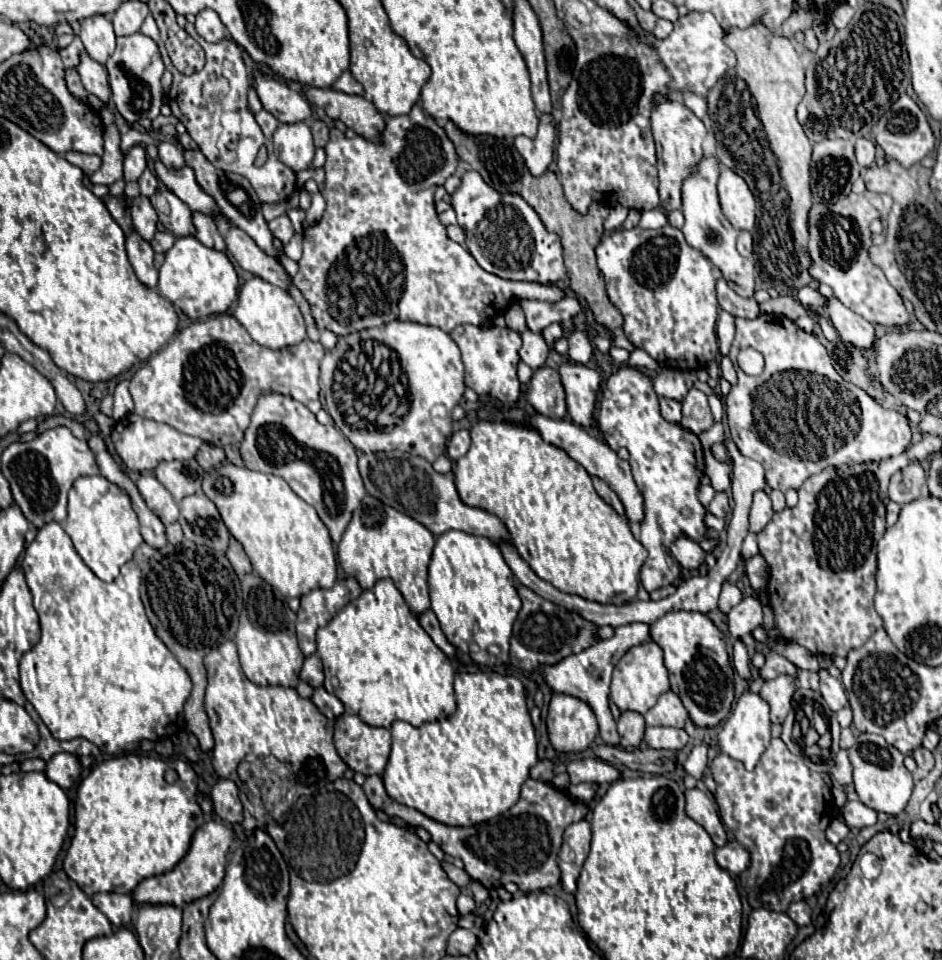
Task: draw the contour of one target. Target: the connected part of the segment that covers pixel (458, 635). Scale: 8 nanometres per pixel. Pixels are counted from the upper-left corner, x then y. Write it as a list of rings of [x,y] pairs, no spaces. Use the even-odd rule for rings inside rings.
[[[447,531],[437,537],[429,563],[429,595],[431,609],[435,611],[445,637],[469,655],[477,665],[503,665],[509,663],[511,629],[521,609],[513,571],[505,563],[499,547],[487,537],[467,535],[461,531]],[[497,643],[501,657],[493,659],[487,647]]]

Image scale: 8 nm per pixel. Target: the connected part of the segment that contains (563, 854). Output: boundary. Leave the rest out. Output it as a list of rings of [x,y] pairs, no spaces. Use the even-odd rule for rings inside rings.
[[[587,821],[573,823],[565,829],[563,847],[557,859],[561,869],[561,885],[565,893],[573,895],[577,891],[577,879],[589,853],[589,841],[591,841],[591,829]]]

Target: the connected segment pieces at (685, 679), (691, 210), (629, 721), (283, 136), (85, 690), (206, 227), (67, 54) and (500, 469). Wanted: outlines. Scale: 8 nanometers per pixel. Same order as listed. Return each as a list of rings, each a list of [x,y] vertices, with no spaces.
[[[671,611],[651,623],[651,639],[665,653],[671,687],[681,697],[691,721],[699,727],[719,725],[729,715],[733,703],[733,669],[723,633],[705,613]]]
[[[703,157],[703,161],[697,167],[697,173],[683,183],[683,215],[685,215],[685,225],[683,225],[683,235],[687,243],[701,251],[719,271],[723,273],[723,279],[737,289],[739,295],[743,297],[753,297],[755,293],[755,265],[751,259],[745,259],[737,253],[735,241],[737,241],[737,231],[725,215],[721,213],[719,199],[717,199],[717,177],[719,177],[719,163],[715,157]]]
[[[633,711],[621,713],[621,719],[617,721],[617,731],[621,737],[621,747],[637,749],[645,735],[645,721],[639,713]]]
[[[281,123],[273,133],[273,145],[279,161],[289,165],[293,171],[307,169],[315,155],[311,129],[299,123]]]
[[[47,523],[27,547],[21,567],[41,619],[41,641],[19,661],[21,689],[51,735],[59,741],[83,737],[103,753],[117,755],[135,753],[143,739],[157,741],[177,733],[185,725],[183,705],[191,693],[191,679],[175,655],[155,635],[145,615],[139,597],[141,569],[137,563],[125,563],[113,583],[103,583],[81,561],[63,527],[59,523]]]
[[[195,211],[195,213],[193,213],[193,225],[195,225],[195,237],[197,237],[203,245],[207,245],[207,247],[211,247],[211,249],[225,251],[225,241],[223,241],[223,237],[219,235],[217,225],[213,223],[211,217]]]
[[[75,37],[69,47],[61,49],[61,59],[63,59],[63,63],[65,63],[67,69],[73,69],[77,65],[77,57],[79,57],[81,49],[83,49],[83,45],[81,45],[81,39],[79,37]]]
[[[479,421],[471,427],[471,449],[453,465],[455,485],[465,505],[485,509],[501,519],[519,555],[529,563],[537,577],[555,589],[579,595],[595,603],[621,605],[637,597],[639,571],[645,561],[643,545],[633,537],[629,521],[617,517],[613,509],[593,489],[589,473],[575,461],[569,461],[561,449],[545,445],[533,429],[505,425],[503,421]]]

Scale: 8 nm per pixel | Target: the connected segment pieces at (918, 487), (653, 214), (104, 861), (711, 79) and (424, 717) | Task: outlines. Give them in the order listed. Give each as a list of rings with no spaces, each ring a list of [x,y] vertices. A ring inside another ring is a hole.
[[[911,463],[905,469],[897,471],[891,477],[889,483],[889,499],[899,503],[899,505],[907,505],[915,499],[921,497],[925,485],[925,471],[919,463]]]
[[[651,209],[651,211],[643,211],[641,215],[641,229],[661,229],[667,225],[667,215],[661,209]]]
[[[123,755],[123,757],[111,757],[106,761],[96,764],[92,767],[91,773],[81,781],[81,785],[77,787],[77,795],[75,795],[75,833],[71,837],[71,845],[67,849],[67,855],[63,859],[63,871],[69,875],[69,879],[73,879],[81,891],[85,891],[87,895],[95,895],[95,893],[121,893],[121,895],[131,895],[133,889],[147,877],[155,877],[161,875],[169,869],[173,869],[179,859],[187,853],[189,849],[189,841],[193,831],[203,823],[203,813],[201,807],[197,805],[197,775],[191,769],[190,763],[187,761],[176,759],[165,761],[165,759],[151,759],[151,757],[139,757],[139,755]]]
[[[691,11],[685,17],[679,17],[674,23],[673,33],[663,41],[657,41],[655,37],[651,37],[653,47],[657,49],[661,61],[671,73],[673,93],[681,93],[685,87],[689,87],[695,93],[705,97],[707,91],[717,81],[715,75],[707,75],[707,73],[725,73],[727,69],[735,67],[733,51],[723,43],[723,37],[725,37],[725,31],[717,23],[717,19],[707,11],[705,13]]]
[[[379,579],[373,589],[363,591],[357,599],[349,601],[325,627],[317,629],[317,655],[323,661],[325,689],[339,697],[347,713],[361,717],[373,727],[389,729],[397,719],[411,725],[443,721],[455,711],[455,667],[421,629],[417,617],[409,611],[403,595],[391,579]]]

